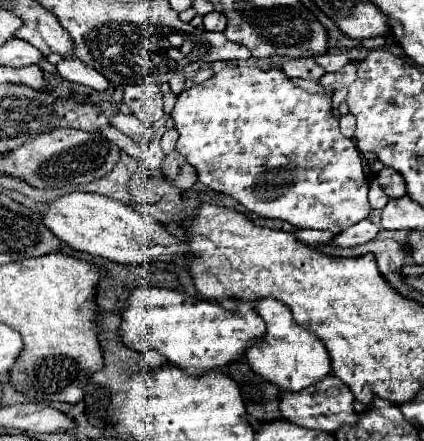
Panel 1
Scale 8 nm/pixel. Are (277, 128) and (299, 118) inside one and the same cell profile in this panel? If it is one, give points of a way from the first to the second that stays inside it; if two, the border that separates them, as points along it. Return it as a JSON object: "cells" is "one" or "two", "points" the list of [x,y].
{"cells":"one","points":[[289,128]]}

